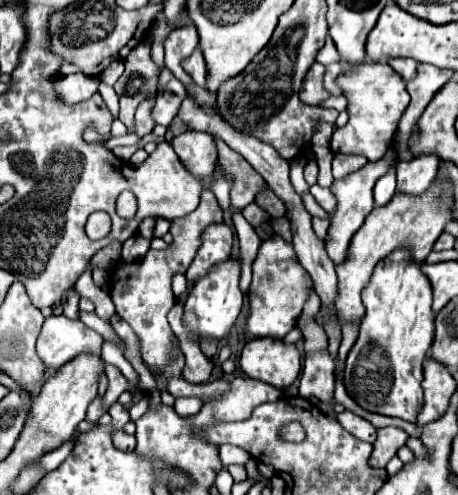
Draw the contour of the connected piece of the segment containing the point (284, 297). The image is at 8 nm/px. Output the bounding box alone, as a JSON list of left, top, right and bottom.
[247,234,313,338]

